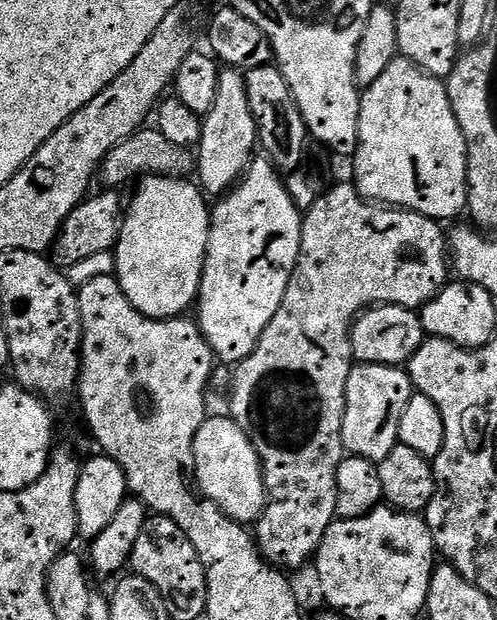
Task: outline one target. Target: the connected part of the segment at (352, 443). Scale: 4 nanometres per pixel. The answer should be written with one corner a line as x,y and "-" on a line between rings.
354,364
347,379
343,411
343,443
346,454
380,462
397,446
399,419
413,398
413,380
404,368
395,365

